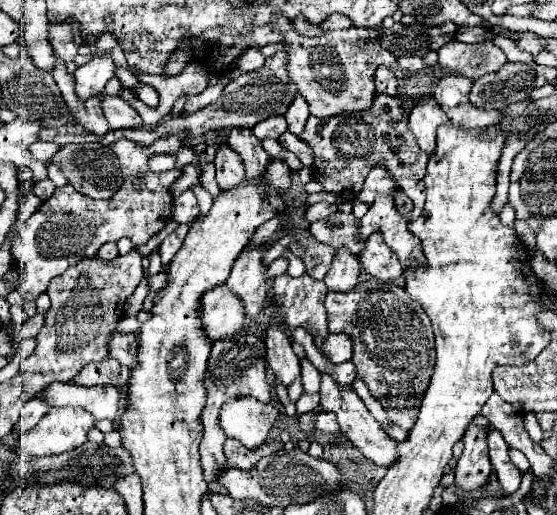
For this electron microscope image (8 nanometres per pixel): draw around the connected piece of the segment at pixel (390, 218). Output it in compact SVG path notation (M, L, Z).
M390 195L378 197L360 223L362 239L370 237L372 233L382 233L386 245L398 255L402 265L406 265L408 259L422 261L418 239L408 231L410 215L400 215Z

